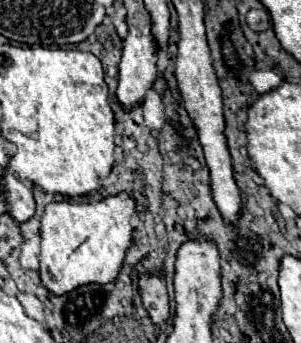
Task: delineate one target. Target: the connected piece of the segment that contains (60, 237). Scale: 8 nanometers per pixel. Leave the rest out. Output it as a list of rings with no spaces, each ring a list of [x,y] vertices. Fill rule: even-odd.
[[[118,194],[104,198],[100,202],[90,202],[90,204],[72,204],[72,202],[50,202],[42,214],[40,220],[40,280],[42,286],[56,296],[68,294],[78,286],[84,284],[108,284],[114,282],[126,248],[132,244],[132,228],[130,228],[130,216],[134,214],[134,200],[128,194]]]

